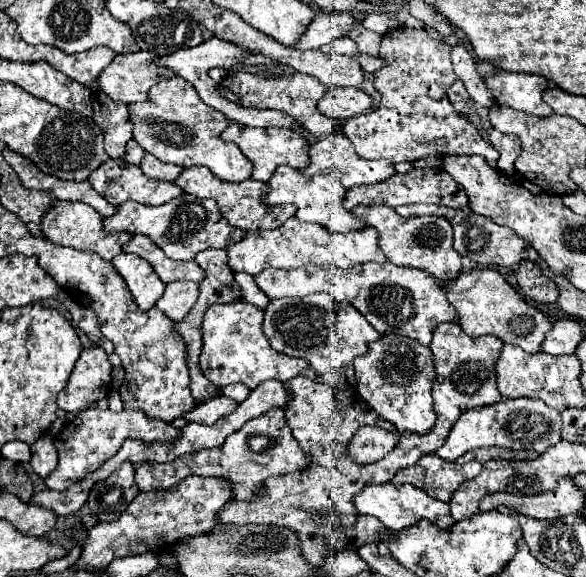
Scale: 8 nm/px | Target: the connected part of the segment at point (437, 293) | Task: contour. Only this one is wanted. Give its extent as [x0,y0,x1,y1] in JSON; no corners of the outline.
[256,263,458,345]

